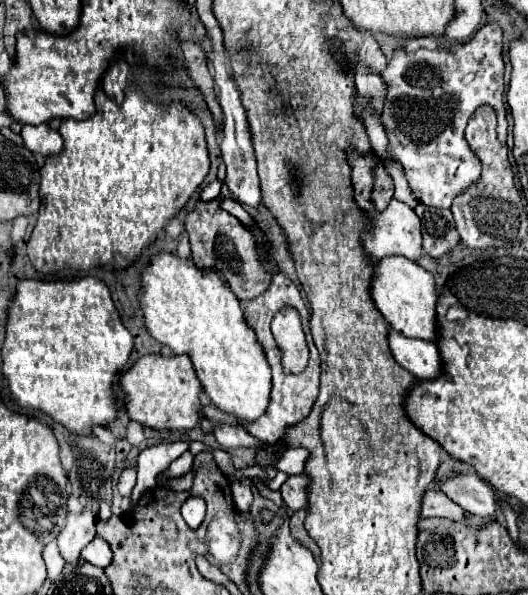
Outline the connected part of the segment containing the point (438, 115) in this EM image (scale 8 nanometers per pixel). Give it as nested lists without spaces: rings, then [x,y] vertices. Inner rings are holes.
[[[482,26],[470,42],[450,52],[444,48],[416,50],[410,54],[398,50],[382,72],[382,78],[388,84],[382,120],[390,138],[390,154],[404,166],[410,190],[418,202],[432,208],[450,208],[454,198],[466,188],[472,188],[480,176],[480,161],[464,138],[466,124],[478,106],[490,104],[494,108],[498,140],[506,143],[508,121],[500,26]]]

